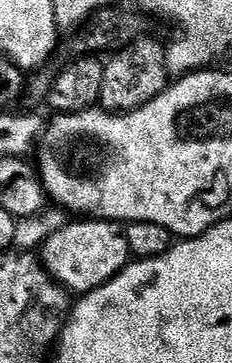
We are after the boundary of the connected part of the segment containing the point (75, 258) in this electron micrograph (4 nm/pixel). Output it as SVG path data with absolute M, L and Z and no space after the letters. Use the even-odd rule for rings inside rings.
M75 219L75 224L58 228L42 244L40 259L47 274L67 293L85 294L104 286L131 263L132 257L125 227L112 220Z

